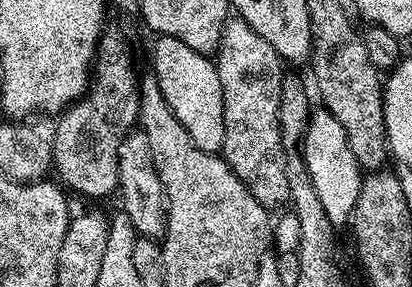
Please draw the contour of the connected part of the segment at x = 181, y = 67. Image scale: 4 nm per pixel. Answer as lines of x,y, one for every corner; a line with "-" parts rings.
160,36
153,47
153,67
151,73
159,81
159,89
163,89
163,97
167,97
167,105
171,105
171,113
179,117
179,125
191,133
191,141
204,151
220,152
223,145
223,85
219,85
217,64
208,55
195,53
191,45
183,45
183,41
175,41
175,37

